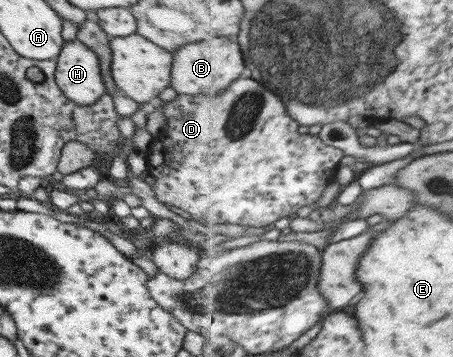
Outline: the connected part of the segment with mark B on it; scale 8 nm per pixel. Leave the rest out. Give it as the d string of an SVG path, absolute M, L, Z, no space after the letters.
M222 38L222 40L204 40L196 44L186 44L172 54L172 72L170 72L170 88L177 95L196 96L198 94L220 95L232 82L236 82L244 74L244 54L240 50L238 40Z

